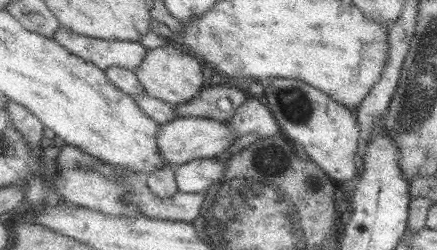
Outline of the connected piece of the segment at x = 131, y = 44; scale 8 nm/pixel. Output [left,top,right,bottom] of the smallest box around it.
[53,26,149,71]

